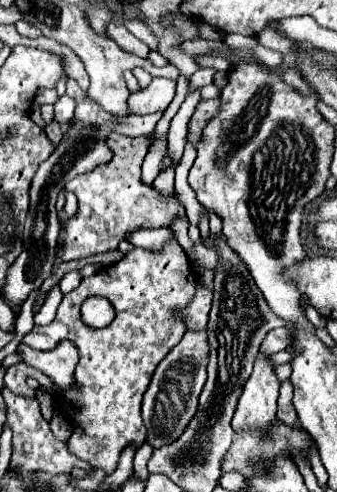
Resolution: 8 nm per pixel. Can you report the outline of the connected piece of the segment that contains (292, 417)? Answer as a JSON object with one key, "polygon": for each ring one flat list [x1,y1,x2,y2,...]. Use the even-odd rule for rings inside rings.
{"polygon":[[284,381,280,387,280,397,278,397,278,413,276,417,284,423,296,423,296,411,292,405,292,387,290,381]]}

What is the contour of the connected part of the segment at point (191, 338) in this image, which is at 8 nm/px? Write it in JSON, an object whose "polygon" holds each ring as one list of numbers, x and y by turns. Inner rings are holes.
{"polygon":[[186,331,182,341,160,361,152,383,142,401,142,419,146,423,146,443,154,449,174,443,178,439,198,407,198,395,206,383,208,365,208,341,206,331]]}

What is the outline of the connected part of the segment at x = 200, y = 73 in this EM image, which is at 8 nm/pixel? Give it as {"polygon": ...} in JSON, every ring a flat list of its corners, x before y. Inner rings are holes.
{"polygon":[[201,68,190,77,190,89,200,88,211,84,215,70,211,68]]}

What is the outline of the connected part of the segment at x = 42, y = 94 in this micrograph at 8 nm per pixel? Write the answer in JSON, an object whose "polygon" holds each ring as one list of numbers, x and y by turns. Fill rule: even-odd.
{"polygon":[[40,89,36,93,35,102,40,105,54,105,58,101,58,95,56,95,56,89]]}

